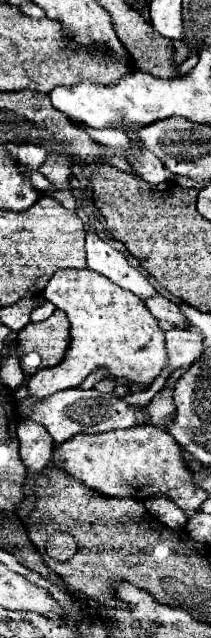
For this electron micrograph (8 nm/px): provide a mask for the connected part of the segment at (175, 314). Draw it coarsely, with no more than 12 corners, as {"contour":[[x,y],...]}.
{"contour":[[156,295],[144,305],[156,319],[164,319],[174,327],[188,319],[176,303]]}

